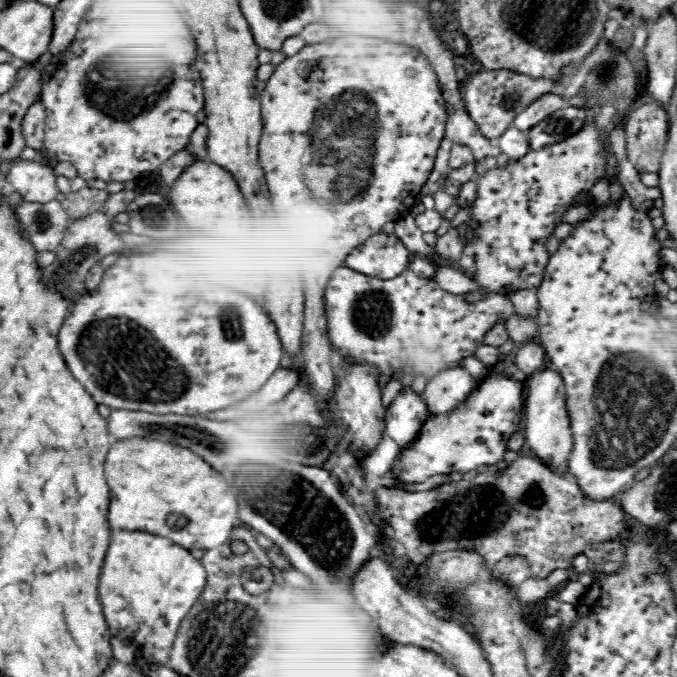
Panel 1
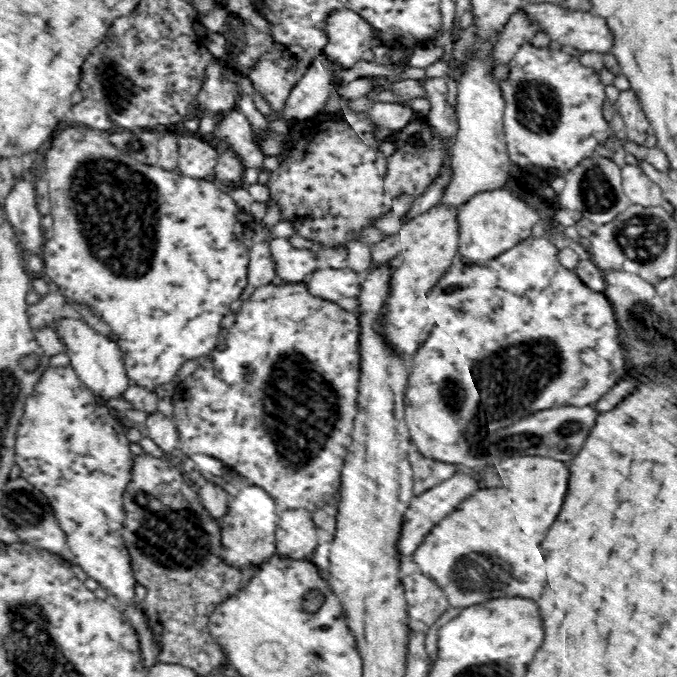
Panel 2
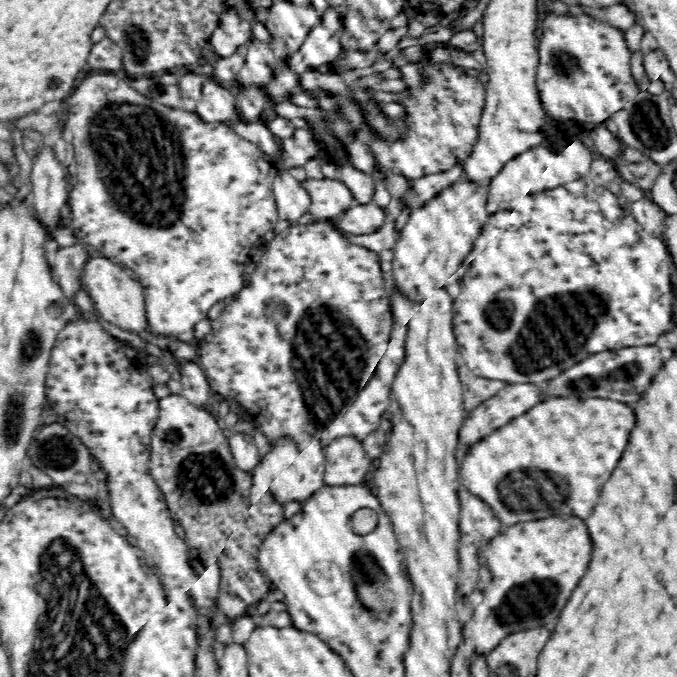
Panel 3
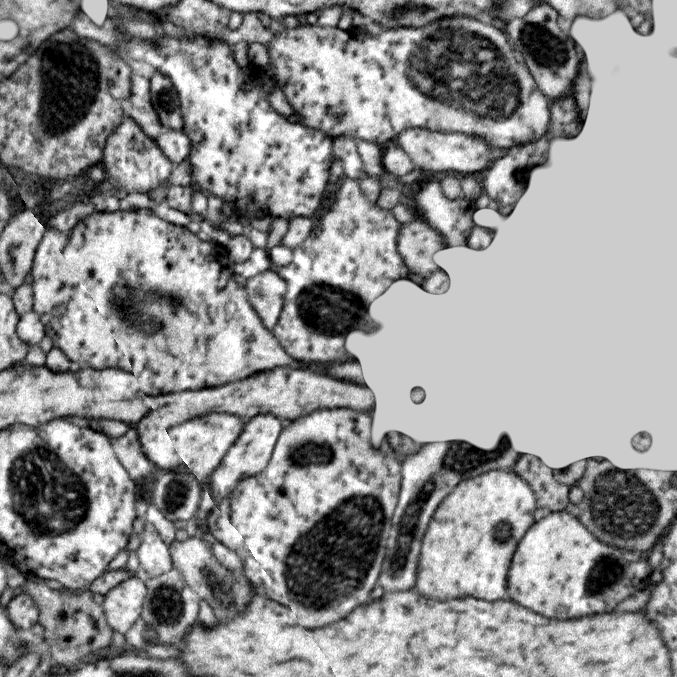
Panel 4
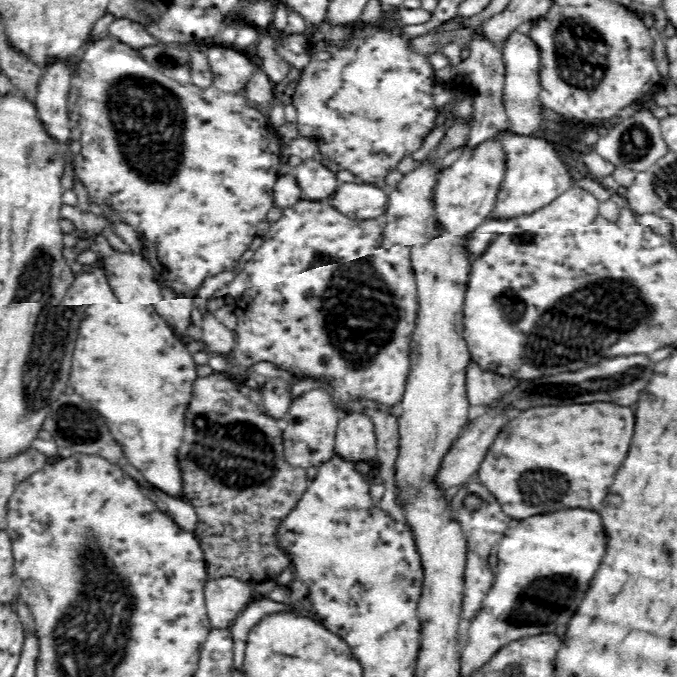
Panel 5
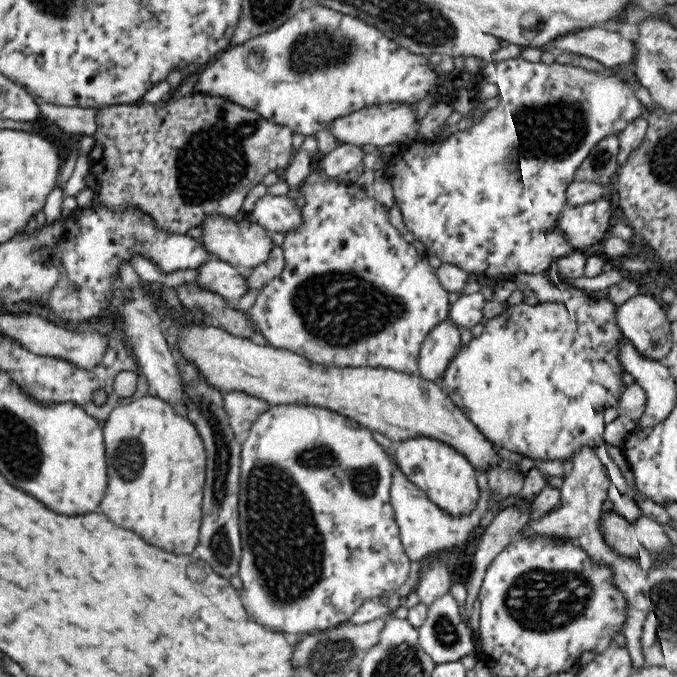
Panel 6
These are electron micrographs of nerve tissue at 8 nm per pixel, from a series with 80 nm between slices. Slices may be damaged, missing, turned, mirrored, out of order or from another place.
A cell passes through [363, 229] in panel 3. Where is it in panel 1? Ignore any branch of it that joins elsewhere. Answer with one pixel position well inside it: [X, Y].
[384, 256]

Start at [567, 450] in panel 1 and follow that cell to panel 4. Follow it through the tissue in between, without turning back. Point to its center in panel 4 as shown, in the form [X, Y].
[435, 152]

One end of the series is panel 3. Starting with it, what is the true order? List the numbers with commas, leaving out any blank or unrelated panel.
3, 2, 5, 6, 4, 1

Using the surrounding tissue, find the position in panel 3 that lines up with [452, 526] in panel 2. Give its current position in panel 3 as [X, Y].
[502, 443]

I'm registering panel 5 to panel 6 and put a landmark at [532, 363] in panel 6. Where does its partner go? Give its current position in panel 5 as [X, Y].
[352, 109]

